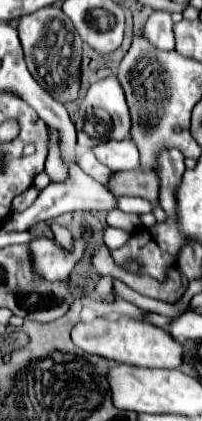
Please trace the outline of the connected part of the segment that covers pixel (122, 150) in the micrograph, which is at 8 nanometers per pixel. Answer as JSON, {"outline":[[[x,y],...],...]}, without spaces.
{"outline":[[[125,138],[125,140],[107,140],[99,146],[91,148],[99,162],[109,166],[111,170],[137,170],[139,168],[139,150],[137,146]]]}

